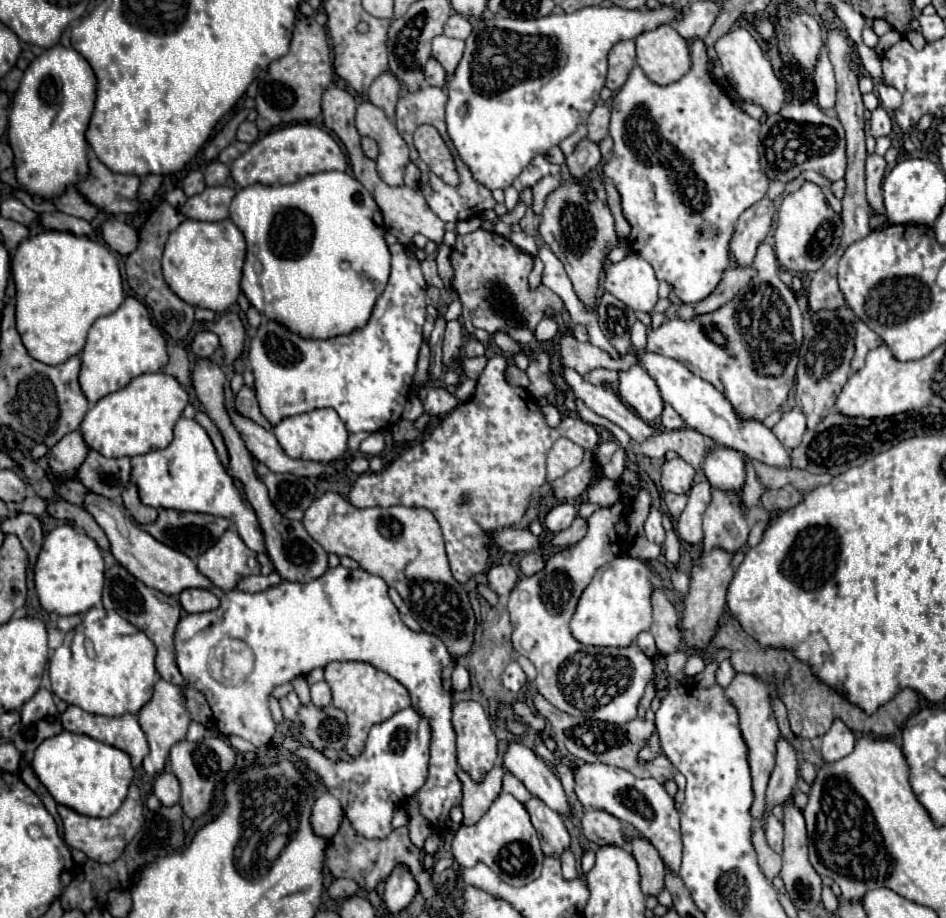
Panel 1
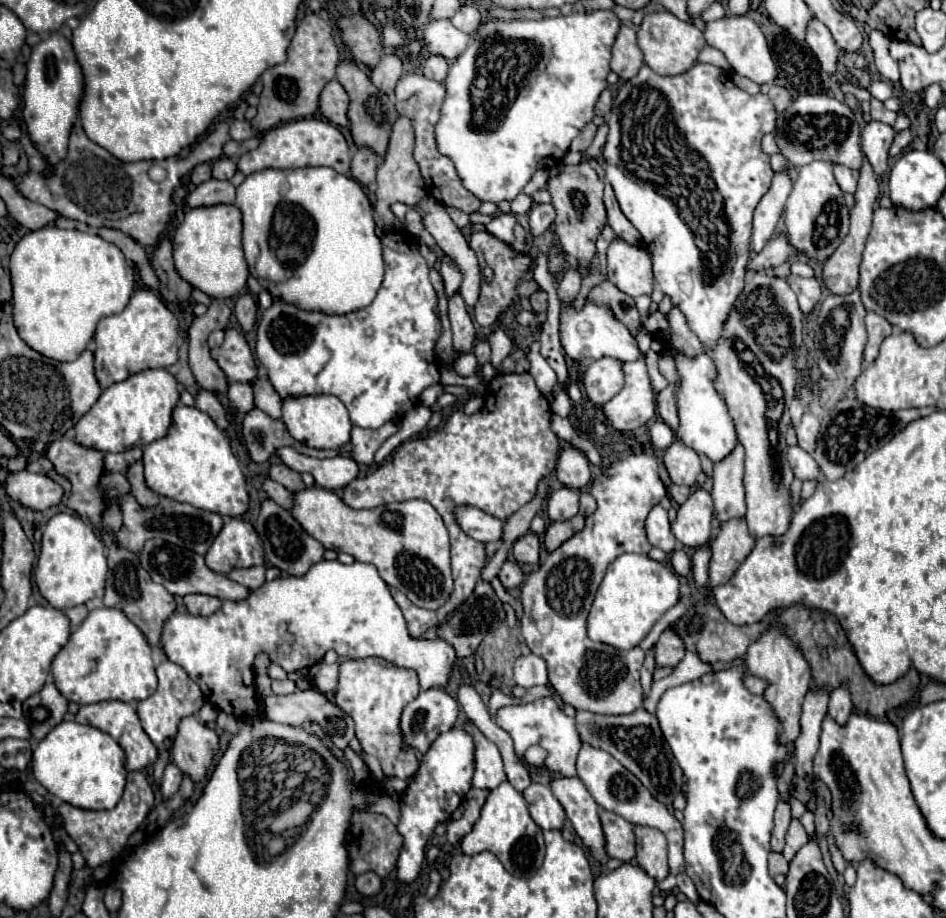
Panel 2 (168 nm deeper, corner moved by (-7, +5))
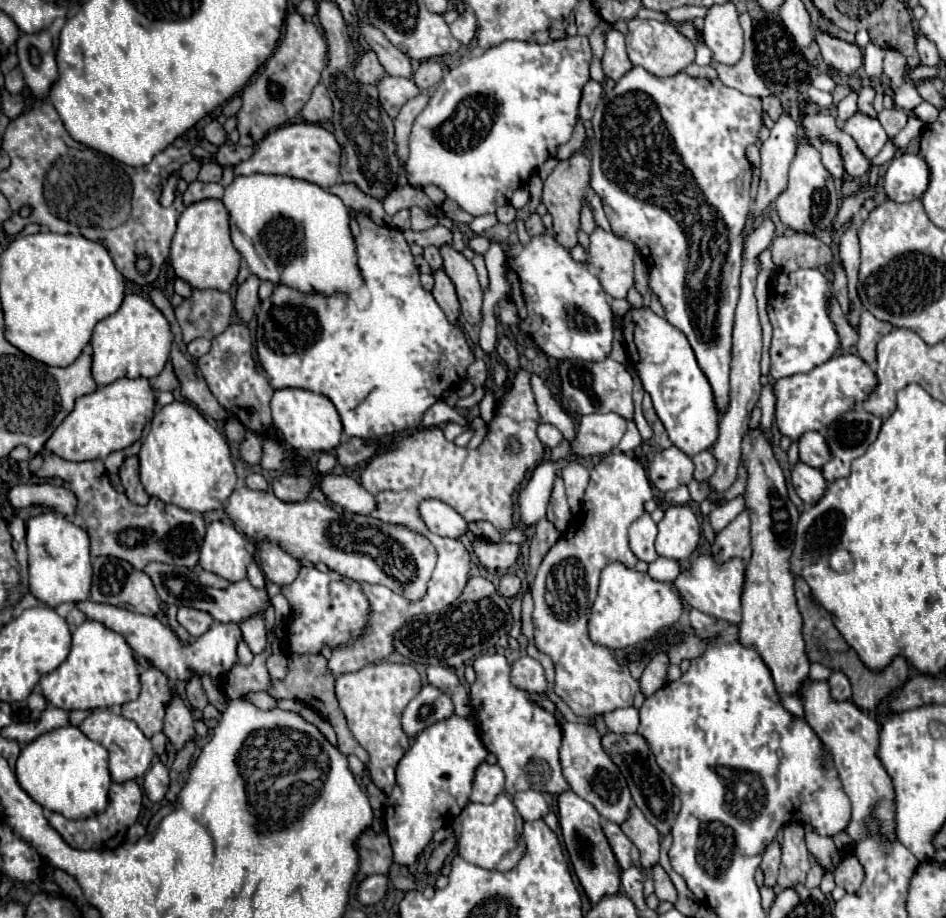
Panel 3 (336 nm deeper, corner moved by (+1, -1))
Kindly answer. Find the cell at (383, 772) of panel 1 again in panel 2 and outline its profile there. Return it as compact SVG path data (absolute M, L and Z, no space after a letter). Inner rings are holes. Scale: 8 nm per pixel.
M442 688L422 690L418 694L418 698L414 698L402 712L400 728L404 734L404 742L408 746L414 746L422 754L432 744L432 738L436 738L436 734L440 730L448 730L448 726L452 726L452 722L456 722L456 718L458 718L458 702L446 690L442 690Z

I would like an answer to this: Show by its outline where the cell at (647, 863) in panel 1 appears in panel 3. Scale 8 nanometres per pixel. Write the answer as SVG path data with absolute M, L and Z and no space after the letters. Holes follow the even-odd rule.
M632 806L630 818L620 828L640 850L642 870L648 872L652 866L656 866L658 858L660 858L660 834L636 806Z

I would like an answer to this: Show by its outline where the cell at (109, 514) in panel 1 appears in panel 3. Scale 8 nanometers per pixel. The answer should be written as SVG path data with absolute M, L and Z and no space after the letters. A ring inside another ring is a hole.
M152 562L152 564L148 564L144 568L144 572L150 576L150 580L152 580L152 584L154 584L154 588L156 588L156 592L158 592L158 596L160 596L160 600L164 604L190 606L190 608L196 608L196 610L204 610L204 612L212 614L214 620L218 620L218 622L242 622L250 614L266 610L266 606L268 606L268 594L266 594L266 590L254 588L248 580L240 580L240 582L230 584L228 588L216 590L216 588L200 584L200 580L194 574L194 570L184 568L184 566L176 568L172 564Z

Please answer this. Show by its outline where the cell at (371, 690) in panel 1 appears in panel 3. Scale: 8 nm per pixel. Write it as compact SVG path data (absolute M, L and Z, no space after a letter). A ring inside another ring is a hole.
M380 662L380 664L368 664L358 672L350 672L350 674L340 674L336 678L336 698L338 704L348 720L348 728L354 734L356 742L370 754L370 776L372 782L384 792L392 792L392 784L396 782L394 774L396 774L396 764L404 758L404 752L408 752L410 748L410 738L404 734L404 730L400 732L400 716L402 710L406 708L406 704L420 692L422 682L420 682L420 674L416 672L416 668L408 666L408 664L390 664L390 662Z

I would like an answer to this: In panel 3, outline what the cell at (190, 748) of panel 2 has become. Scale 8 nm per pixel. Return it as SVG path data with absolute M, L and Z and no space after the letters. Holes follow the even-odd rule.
M174 694L172 702L168 704L168 710L166 710L164 734L168 736L174 752L184 748L184 744L188 740L192 740L196 734L194 732L194 718L192 718L190 710L186 708L186 704L176 694Z

